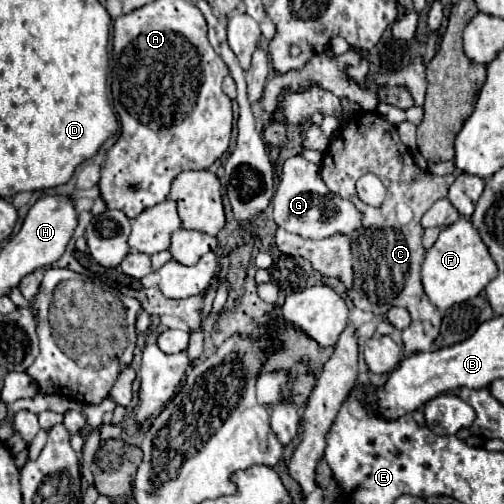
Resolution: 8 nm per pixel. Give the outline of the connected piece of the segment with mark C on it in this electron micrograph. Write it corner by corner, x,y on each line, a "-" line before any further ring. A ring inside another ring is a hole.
373,111
361,113
361,117
351,117
337,129
331,145
325,149
319,175
333,193
357,205
357,209
363,213
363,227
353,235
339,235
323,241
301,239
299,235
291,235
283,229
277,229
277,249
281,253
311,261
311,265
321,275
341,279
347,287
349,299
355,303
355,307
363,311
383,315
395,305
405,307
411,315
411,325
401,333
405,353
427,351
439,335
439,325
443,316
427,299
419,277
419,269
425,259
425,247
421,243
421,217
437,199
447,197
447,191
455,181
455,175
425,175
415,165
409,149
401,145
397,127
-
365,173
379,175
379,179
387,187
387,199
377,209
365,205
357,197
355,183

